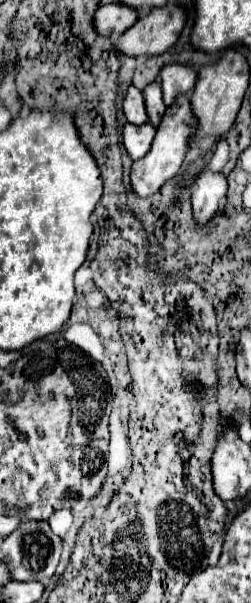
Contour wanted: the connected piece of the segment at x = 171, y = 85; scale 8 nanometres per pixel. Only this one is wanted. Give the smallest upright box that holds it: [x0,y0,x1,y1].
[161,62,195,106]

